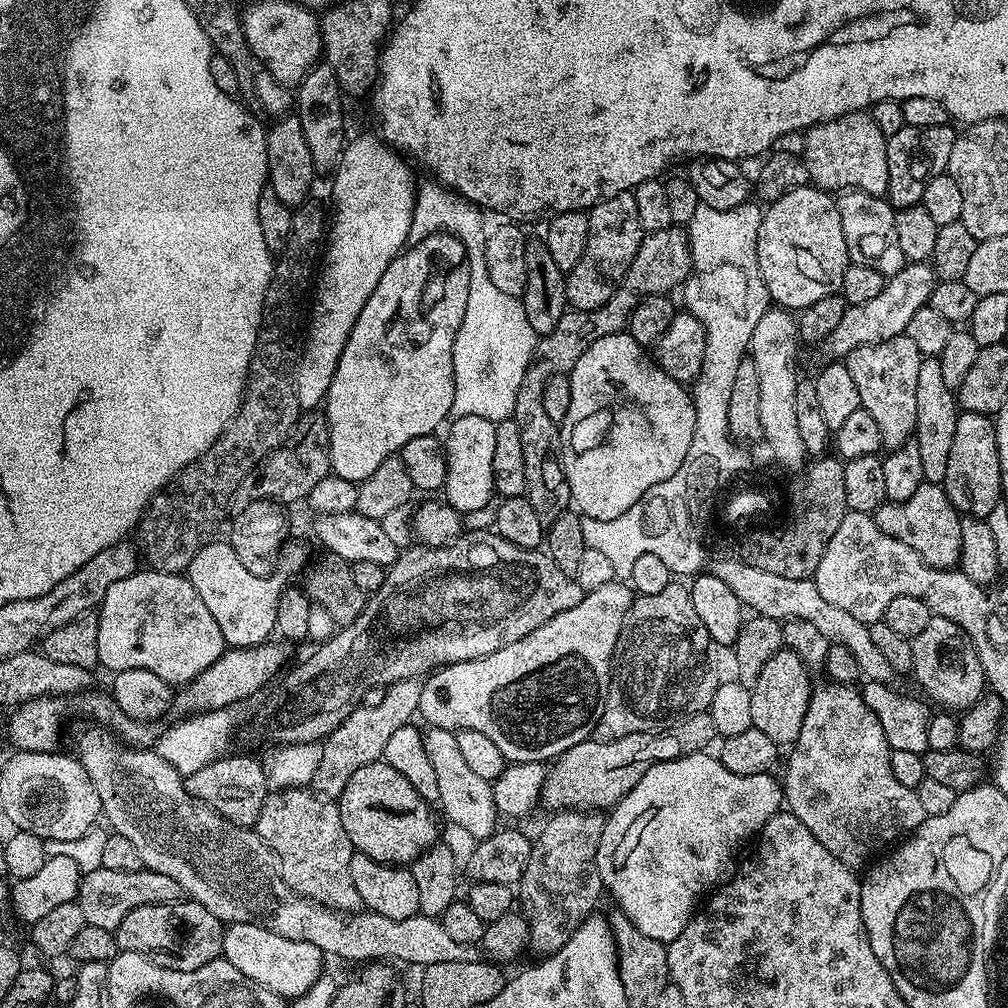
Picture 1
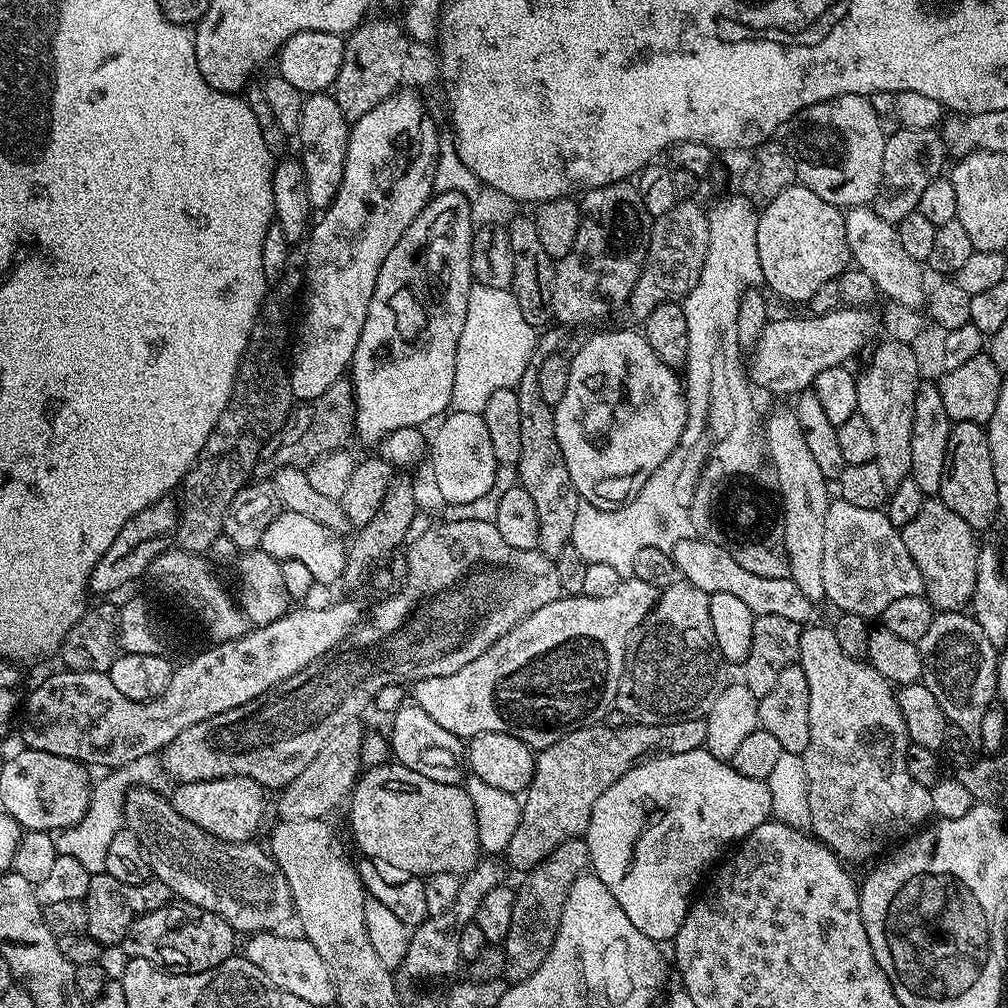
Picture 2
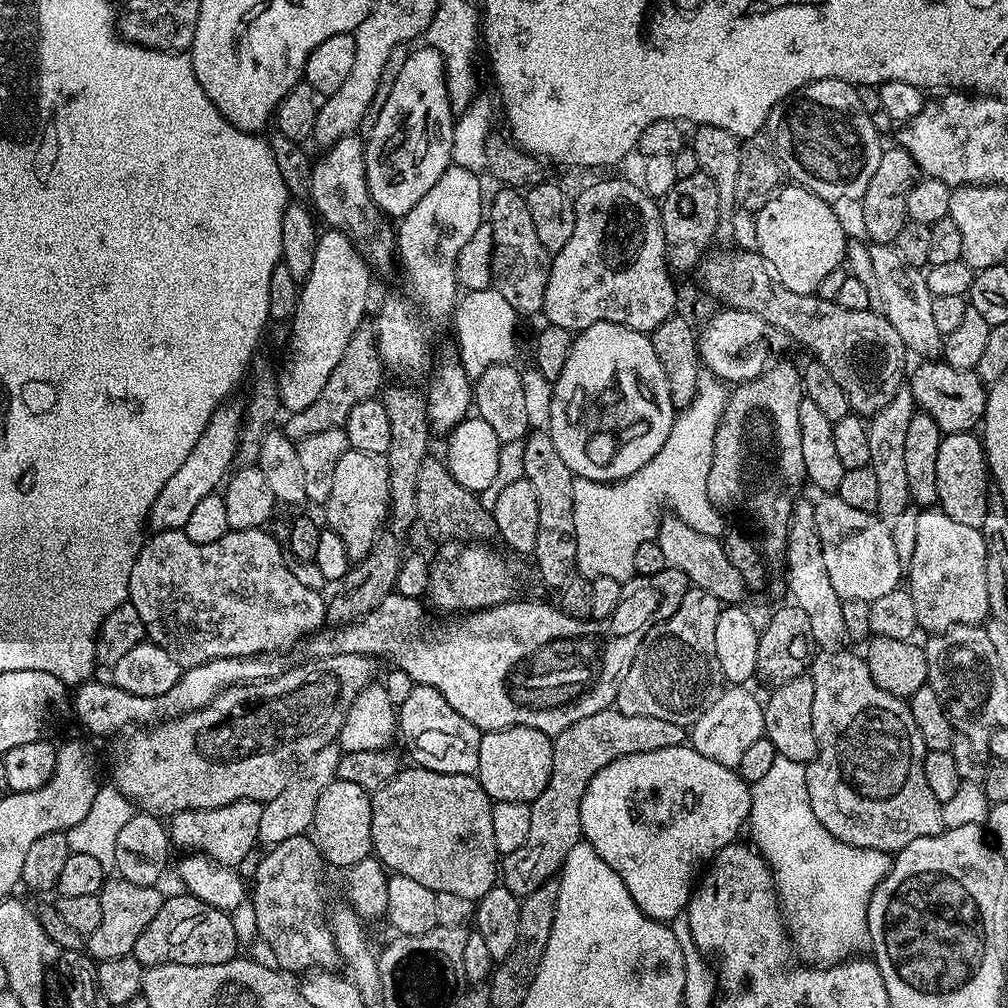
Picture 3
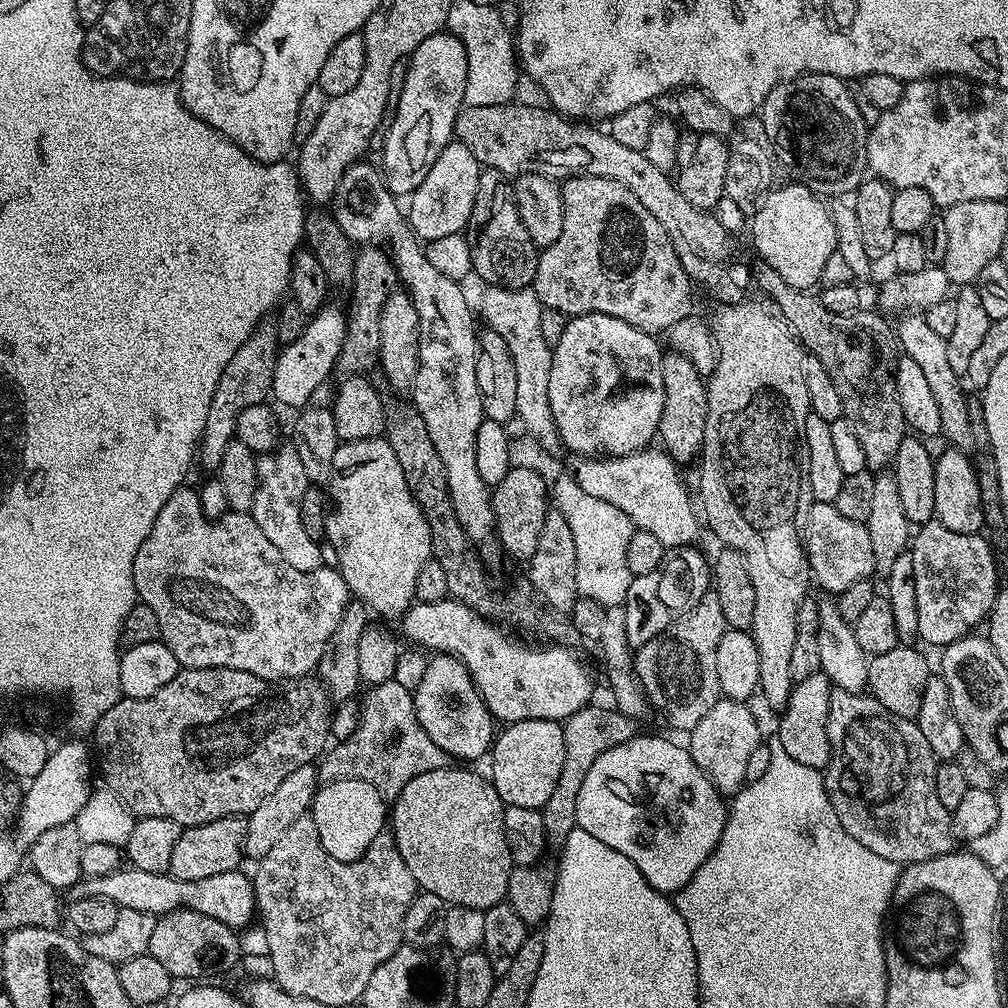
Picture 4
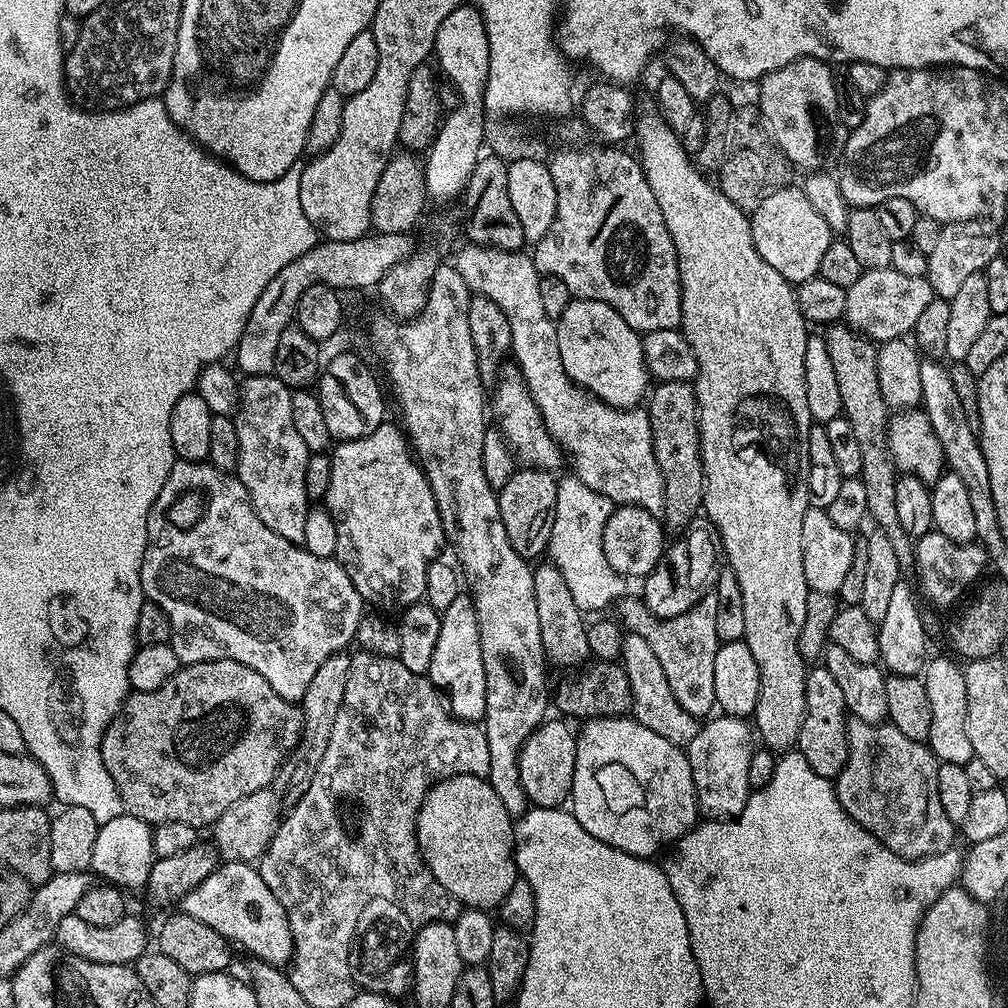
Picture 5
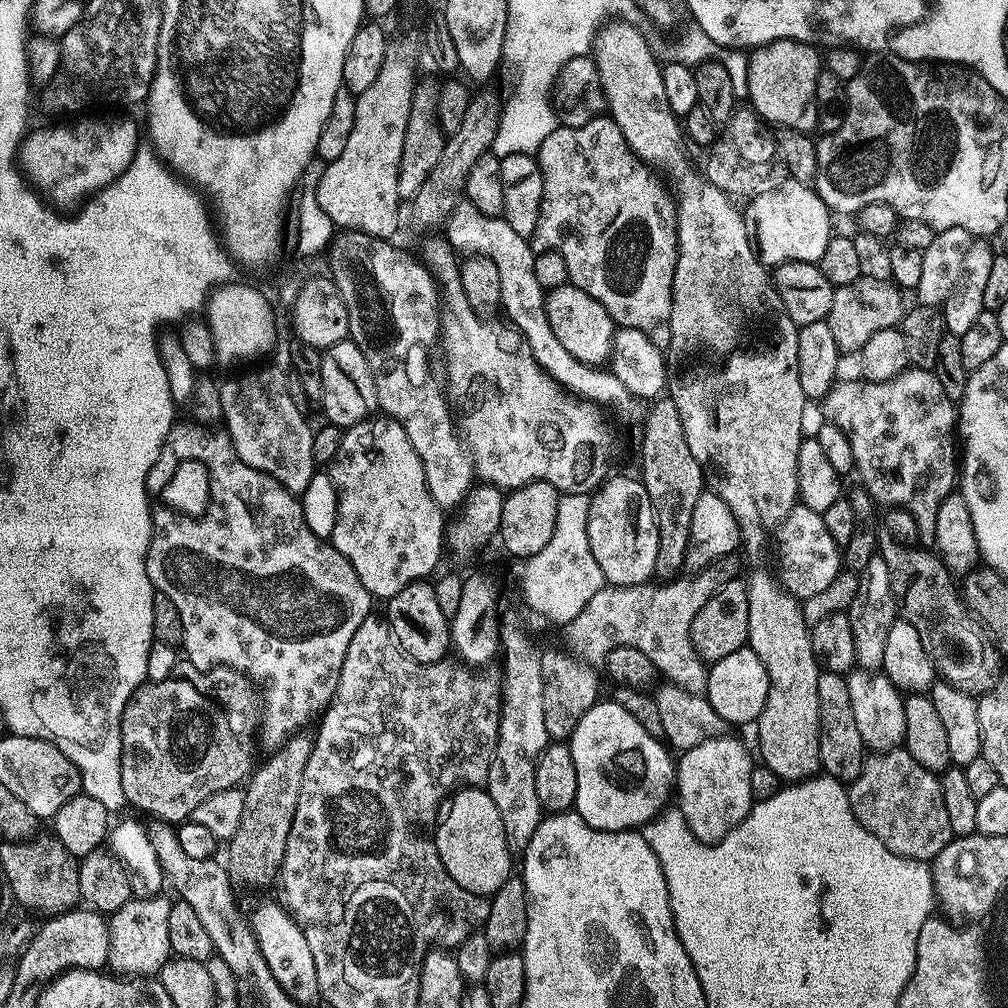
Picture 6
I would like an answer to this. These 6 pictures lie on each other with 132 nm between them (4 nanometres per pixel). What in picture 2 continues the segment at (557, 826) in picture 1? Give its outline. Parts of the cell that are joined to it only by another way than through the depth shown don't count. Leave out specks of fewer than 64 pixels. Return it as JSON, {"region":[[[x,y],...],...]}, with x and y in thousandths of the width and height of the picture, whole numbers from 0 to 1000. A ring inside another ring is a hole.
{"region":[[[578,832],[558,835],[540,852],[533,861],[528,861],[519,870],[516,881],[511,882],[510,908],[506,910],[506,923],[499,935],[502,946],[501,969],[505,973],[515,974],[526,970],[530,962],[542,954],[542,946],[550,938],[552,921],[558,915],[558,903],[565,887],[565,879],[575,869],[580,868],[584,860],[583,836]]]}

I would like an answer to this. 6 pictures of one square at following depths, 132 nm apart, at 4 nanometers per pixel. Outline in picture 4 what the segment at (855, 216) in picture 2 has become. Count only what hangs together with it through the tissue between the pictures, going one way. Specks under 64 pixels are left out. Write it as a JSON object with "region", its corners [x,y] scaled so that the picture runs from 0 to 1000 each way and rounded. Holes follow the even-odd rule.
{"region":[[[897,312],[892,314],[892,317],[893,322],[890,320],[887,325],[889,336],[896,352],[907,355],[907,359],[911,359],[915,372],[919,374],[919,380],[927,390],[927,397],[931,399],[931,409],[935,411],[933,427],[936,436],[951,448],[967,449],[969,445],[966,442],[966,431],[962,428],[960,410],[961,394],[958,392],[953,370],[947,369],[942,364],[938,334],[928,329],[915,312]]]}

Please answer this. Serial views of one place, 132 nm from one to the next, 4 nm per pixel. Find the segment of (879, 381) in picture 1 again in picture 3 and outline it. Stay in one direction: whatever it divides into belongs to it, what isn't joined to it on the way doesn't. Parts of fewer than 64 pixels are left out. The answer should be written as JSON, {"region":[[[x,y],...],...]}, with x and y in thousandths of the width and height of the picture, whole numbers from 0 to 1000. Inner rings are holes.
{"region":[[[894,383],[887,395],[875,403],[860,418],[863,435],[863,463],[871,473],[871,502],[869,511],[878,518],[884,518],[903,503],[905,491],[899,475],[899,426],[903,424],[903,415],[907,408],[904,384]]]}

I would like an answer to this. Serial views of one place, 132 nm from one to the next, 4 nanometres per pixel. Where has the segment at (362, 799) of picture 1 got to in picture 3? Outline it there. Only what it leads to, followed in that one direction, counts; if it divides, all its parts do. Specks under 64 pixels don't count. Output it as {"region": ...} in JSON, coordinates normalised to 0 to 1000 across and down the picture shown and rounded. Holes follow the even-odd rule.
{"region":[[[401,760],[378,782],[368,787],[370,815],[367,817],[369,845],[386,866],[411,871],[428,885],[454,887],[477,893],[494,877],[494,835],[490,831],[489,794],[478,784],[471,769],[438,768],[416,760]]]}

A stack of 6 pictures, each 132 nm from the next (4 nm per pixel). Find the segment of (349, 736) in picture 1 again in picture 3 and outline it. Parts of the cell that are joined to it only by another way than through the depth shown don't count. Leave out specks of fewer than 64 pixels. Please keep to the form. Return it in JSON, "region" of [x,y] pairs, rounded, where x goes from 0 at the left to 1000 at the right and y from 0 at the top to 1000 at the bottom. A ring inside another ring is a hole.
{"region":[[[333,736],[319,740],[319,744],[307,750],[298,759],[296,765],[291,769],[290,775],[284,780],[284,784],[280,784],[280,788],[276,788],[276,792],[267,794],[262,798],[260,816],[256,819],[259,838],[279,837],[284,835],[284,831],[303,828],[310,821],[310,813],[316,789],[319,788],[319,784],[322,784],[323,780],[328,778],[329,774],[333,773],[338,749],[337,739]]]}

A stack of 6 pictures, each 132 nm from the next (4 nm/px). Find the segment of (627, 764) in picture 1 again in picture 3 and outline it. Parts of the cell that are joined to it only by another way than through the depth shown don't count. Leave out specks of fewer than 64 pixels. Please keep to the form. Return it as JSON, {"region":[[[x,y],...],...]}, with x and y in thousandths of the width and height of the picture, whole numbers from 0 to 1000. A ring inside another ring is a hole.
{"region":[[[611,701],[598,702],[593,708],[585,708],[569,716],[569,720],[562,720],[551,730],[548,735],[548,763],[546,764],[546,776],[542,776],[542,784],[534,788],[534,792],[528,795],[523,803],[524,823],[520,826],[516,837],[504,850],[498,853],[498,877],[507,885],[517,891],[530,887],[541,875],[549,872],[559,862],[562,851],[569,839],[576,836],[575,824],[575,801],[577,800],[577,788],[585,780],[585,772],[597,764],[597,760],[605,760],[613,752],[621,748],[637,748],[641,744],[661,744],[661,740],[673,740],[680,737],[680,719],[673,716],[660,716],[658,712],[641,712],[637,708],[617,708]]]}

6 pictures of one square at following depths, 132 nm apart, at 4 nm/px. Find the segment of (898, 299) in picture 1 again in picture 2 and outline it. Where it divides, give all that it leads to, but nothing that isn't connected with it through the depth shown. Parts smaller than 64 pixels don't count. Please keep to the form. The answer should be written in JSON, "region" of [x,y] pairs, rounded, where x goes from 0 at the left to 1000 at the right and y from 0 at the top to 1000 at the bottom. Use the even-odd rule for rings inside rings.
{"region":[[[836,304],[827,307],[826,310],[820,310],[814,313],[807,313],[805,312],[797,312],[798,313],[786,313],[783,317],[770,317],[770,315],[763,316],[759,325],[756,327],[755,334],[752,335],[752,339],[749,343],[744,346],[740,353],[740,372],[747,382],[751,386],[759,385],[762,389],[771,389],[774,395],[782,395],[778,393],[783,393],[783,395],[789,394],[791,391],[796,389],[801,389],[805,386],[808,375],[812,375],[812,371],[815,371],[815,367],[823,367],[823,363],[831,363],[832,361],[840,362],[842,360],[841,356],[844,355],[848,349],[853,349],[861,340],[864,342],[866,338],[870,336],[869,332],[874,332],[875,329],[875,317],[872,313],[868,313],[868,309],[865,306],[838,306]]]}

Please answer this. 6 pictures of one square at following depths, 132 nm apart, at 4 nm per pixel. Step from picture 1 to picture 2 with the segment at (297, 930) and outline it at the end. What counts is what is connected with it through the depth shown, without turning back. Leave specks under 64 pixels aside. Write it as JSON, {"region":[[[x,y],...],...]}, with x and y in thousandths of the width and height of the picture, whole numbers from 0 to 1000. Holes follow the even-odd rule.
{"region":[[[134,780],[128,782],[127,787],[123,789],[123,821],[128,825],[132,825],[137,831],[137,835],[142,839],[147,851],[147,858],[151,861],[151,869],[159,873],[171,885],[172,890],[178,891],[184,897],[191,897],[200,903],[208,903],[212,907],[216,907],[216,911],[223,913],[231,923],[236,927],[253,927],[255,925],[274,925],[287,912],[292,909],[290,899],[290,888],[288,887],[288,879],[284,879],[284,871],[280,867],[278,860],[274,858],[273,853],[265,844],[262,845],[254,838],[254,835],[243,835],[240,837],[229,837],[223,833],[218,833],[212,827],[204,827],[204,823],[200,823],[196,819],[192,819],[192,815],[185,815],[185,812],[181,812],[181,808],[177,808],[177,804],[173,804],[170,793],[166,789],[158,790],[158,785],[150,782],[136,782]]]}

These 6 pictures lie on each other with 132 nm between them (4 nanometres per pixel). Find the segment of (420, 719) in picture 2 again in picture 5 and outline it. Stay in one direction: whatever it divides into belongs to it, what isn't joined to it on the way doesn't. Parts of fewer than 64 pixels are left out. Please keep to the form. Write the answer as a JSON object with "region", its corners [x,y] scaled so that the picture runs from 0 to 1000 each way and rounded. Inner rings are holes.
{"region":[[[458,589],[450,593],[450,598],[437,608],[435,638],[431,641],[423,670],[429,676],[430,683],[439,688],[443,697],[444,694],[448,697],[446,706],[451,713],[479,715],[482,704],[482,665],[478,661],[478,637],[467,590]]]}

